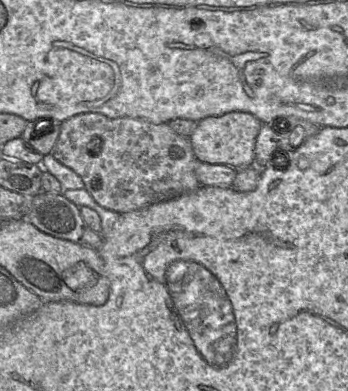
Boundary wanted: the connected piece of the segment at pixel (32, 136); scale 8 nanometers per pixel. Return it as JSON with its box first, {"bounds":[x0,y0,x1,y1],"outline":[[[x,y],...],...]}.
{"bounds":[21,118,61,156],"outline":[[[50,118],[28,121],[21,137],[44,156],[50,154],[61,132],[61,122]]]}

